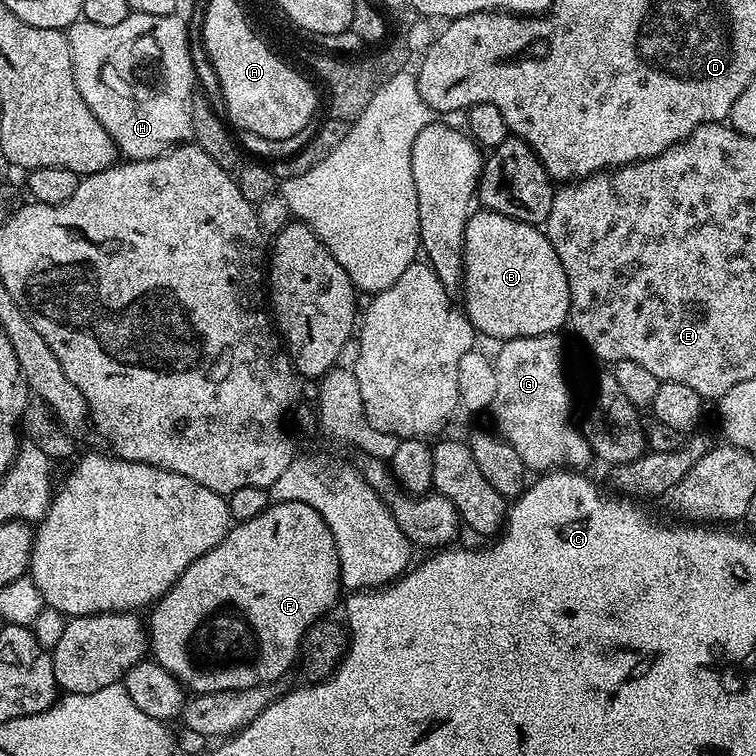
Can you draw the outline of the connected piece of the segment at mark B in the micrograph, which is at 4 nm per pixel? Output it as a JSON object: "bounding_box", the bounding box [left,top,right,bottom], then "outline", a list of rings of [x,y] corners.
{"bounding_box":[462,210,570,342],"outline":[[[487,210],[473,211],[466,222],[464,235],[464,279],[462,292],[468,297],[462,301],[467,318],[481,337],[489,336],[495,342],[551,336],[559,333],[560,327],[569,323],[570,286],[566,282],[566,270],[554,254],[547,235],[537,225],[518,222],[506,214]]]}

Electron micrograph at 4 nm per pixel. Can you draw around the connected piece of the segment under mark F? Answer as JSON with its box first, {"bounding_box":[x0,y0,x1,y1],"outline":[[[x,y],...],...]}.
{"bounding_box":[146,500,342,694],"outline":[[[277,500],[269,503],[269,506],[261,516],[250,518],[241,524],[233,523],[227,534],[202,558],[194,561],[188,569],[176,580],[176,585],[156,601],[151,609],[152,617],[147,617],[146,627],[150,637],[150,652],[157,664],[161,664],[170,674],[174,674],[180,679],[185,689],[196,694],[206,692],[237,692],[252,688],[261,682],[276,682],[280,675],[288,667],[295,665],[298,660],[298,653],[302,648],[302,641],[308,629],[321,619],[332,608],[332,603],[336,600],[336,595],[342,592],[340,583],[340,563],[338,562],[338,550],[334,538],[330,534],[330,526],[314,510],[314,506],[306,506],[306,502],[282,502]]]}

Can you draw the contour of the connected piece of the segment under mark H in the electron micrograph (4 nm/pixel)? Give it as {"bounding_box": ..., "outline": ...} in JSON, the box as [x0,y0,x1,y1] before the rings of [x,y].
{"bounding_box":[66,11,196,160],"outline":[[[129,11],[128,17],[118,22],[118,26],[98,26],[81,18],[67,28],[66,35],[78,94],[82,94],[86,106],[94,110],[94,118],[102,122],[106,134],[110,134],[116,143],[119,155],[128,160],[152,160],[193,139],[193,113],[188,102],[194,96],[196,72],[194,60],[168,56],[168,60],[162,63],[168,64],[168,72],[172,72],[172,76],[180,76],[180,72],[184,72],[184,92],[176,92],[176,88],[172,88],[172,92],[168,92],[168,96],[160,96],[160,100],[116,100],[116,92],[108,92],[108,88],[100,84],[100,64],[104,64],[104,56],[108,56],[116,44],[132,40],[136,32],[156,32],[156,36],[189,36],[188,20],[183,15],[180,17],[180,14],[155,16]]]}

